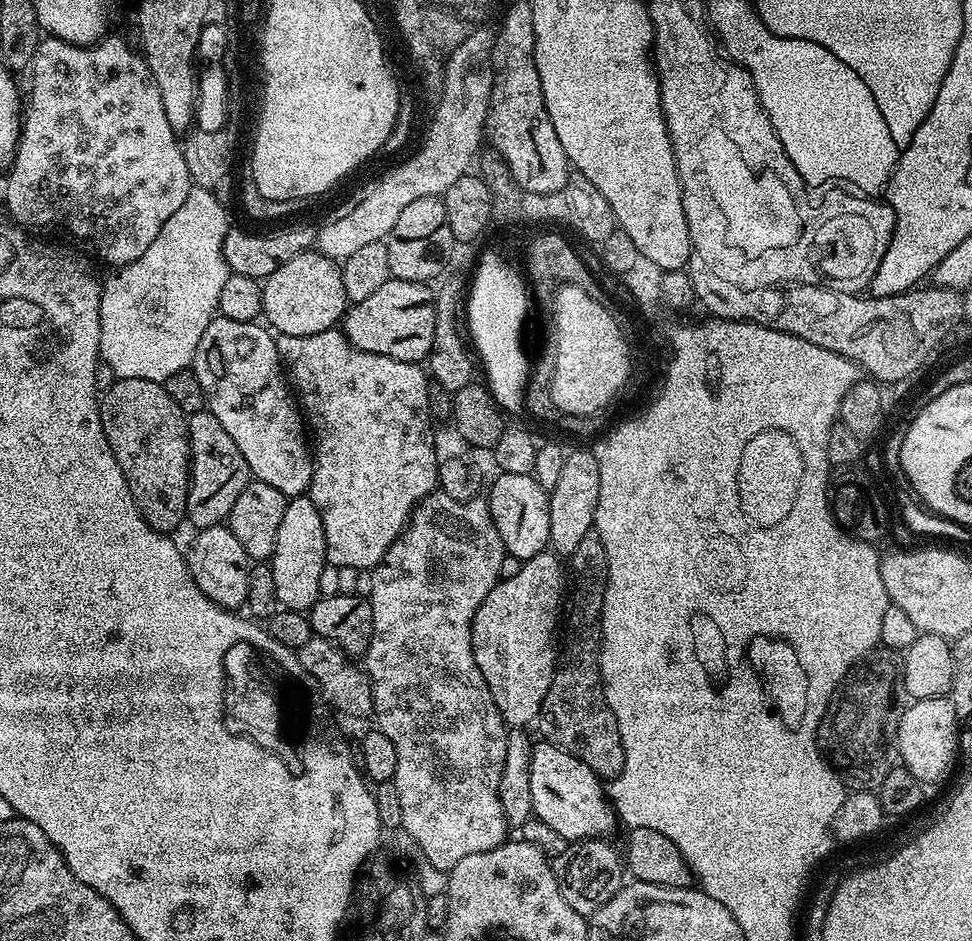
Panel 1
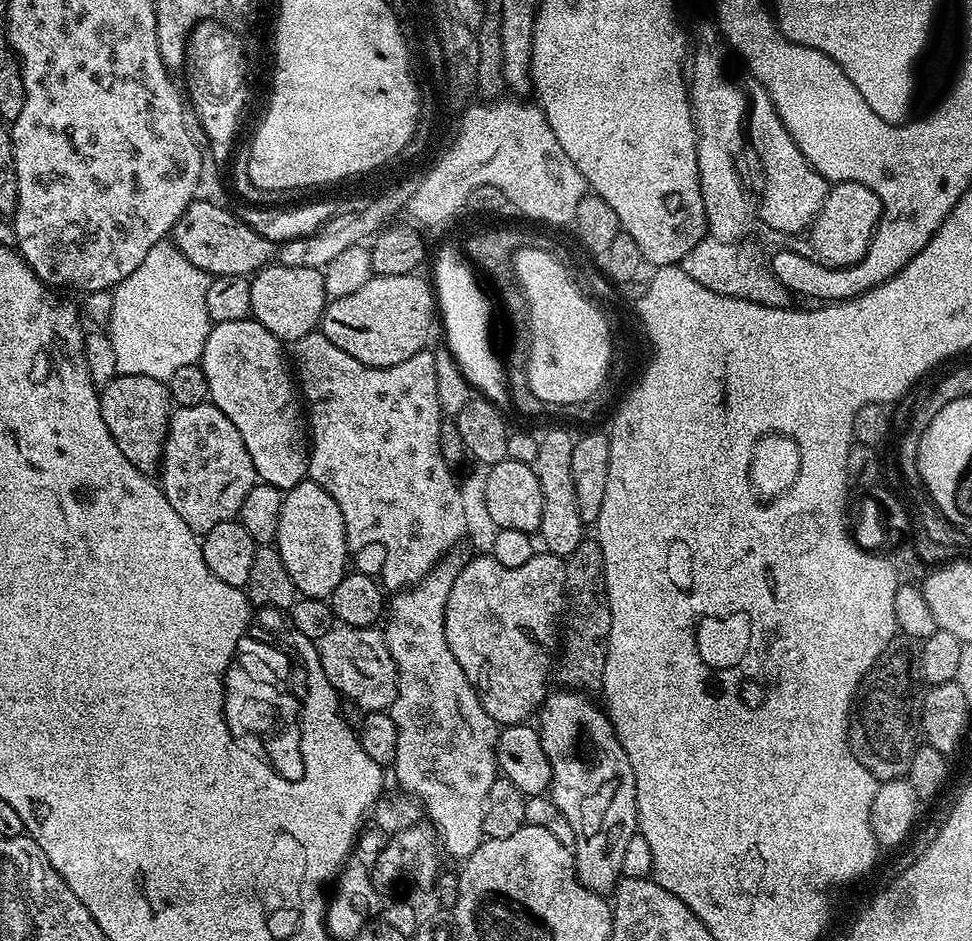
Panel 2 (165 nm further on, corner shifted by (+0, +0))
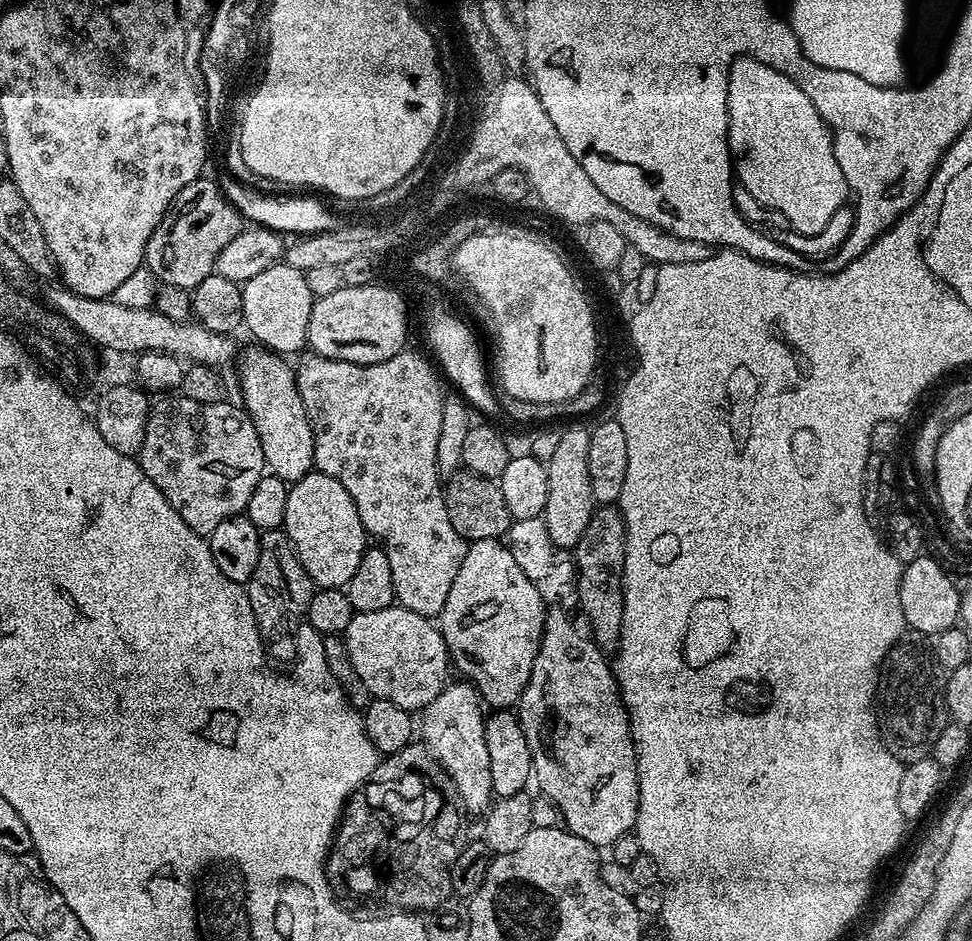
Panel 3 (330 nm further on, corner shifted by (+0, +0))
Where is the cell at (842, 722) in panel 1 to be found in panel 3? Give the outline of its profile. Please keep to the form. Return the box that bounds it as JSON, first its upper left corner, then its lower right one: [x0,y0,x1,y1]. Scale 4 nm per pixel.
[874,639,950,766]

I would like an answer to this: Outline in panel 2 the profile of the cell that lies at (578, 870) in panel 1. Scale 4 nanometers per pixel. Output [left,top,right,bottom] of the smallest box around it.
[538,690,638,894]

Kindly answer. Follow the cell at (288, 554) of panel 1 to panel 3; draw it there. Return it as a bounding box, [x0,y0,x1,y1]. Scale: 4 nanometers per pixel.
[282,470,366,589]

